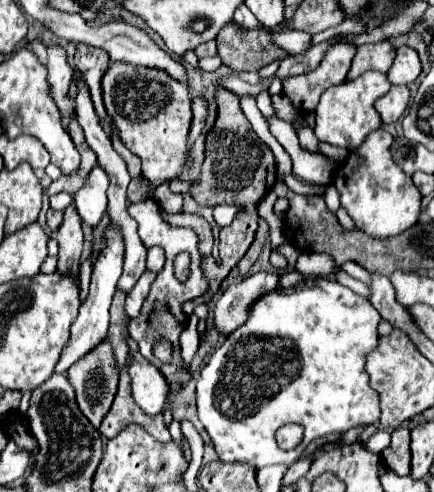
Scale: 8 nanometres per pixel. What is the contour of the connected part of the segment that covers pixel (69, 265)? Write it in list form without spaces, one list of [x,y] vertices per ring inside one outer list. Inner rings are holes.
[[[68,205],[64,211],[64,221],[60,229],[56,231],[56,239],[60,243],[60,253],[58,253],[58,269],[60,273],[78,273],[80,265],[80,253],[82,253],[82,221],[80,215],[76,213],[74,205]]]

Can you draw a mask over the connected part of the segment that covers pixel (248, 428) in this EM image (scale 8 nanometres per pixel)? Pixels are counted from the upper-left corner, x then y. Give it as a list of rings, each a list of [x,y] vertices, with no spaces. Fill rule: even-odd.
[[[306,277],[294,287],[276,289],[258,299],[250,319],[226,337],[202,369],[196,385],[198,417],[212,437],[220,461],[246,463],[256,469],[272,463],[292,465],[318,437],[378,423],[378,395],[370,387],[366,357],[378,347],[378,323],[382,317],[366,297],[330,281],[330,277]],[[286,423],[304,427],[304,439],[292,451],[280,449],[274,439],[276,429]]]

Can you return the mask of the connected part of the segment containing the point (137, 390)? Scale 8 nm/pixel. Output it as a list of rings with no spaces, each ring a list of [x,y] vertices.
[[[130,335],[126,337],[126,343],[128,343],[128,353],[132,357],[132,363],[128,367],[130,379],[132,379],[130,381],[132,397],[146,413],[160,413],[164,399],[168,395],[164,377],[160,375],[156,365],[152,365],[148,359],[140,355],[138,345]]]

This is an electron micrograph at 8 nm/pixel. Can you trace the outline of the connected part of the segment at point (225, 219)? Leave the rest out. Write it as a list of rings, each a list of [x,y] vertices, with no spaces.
[[[216,205],[214,207],[214,221],[218,227],[226,227],[230,225],[230,221],[236,217],[236,213],[240,211],[240,205]]]

